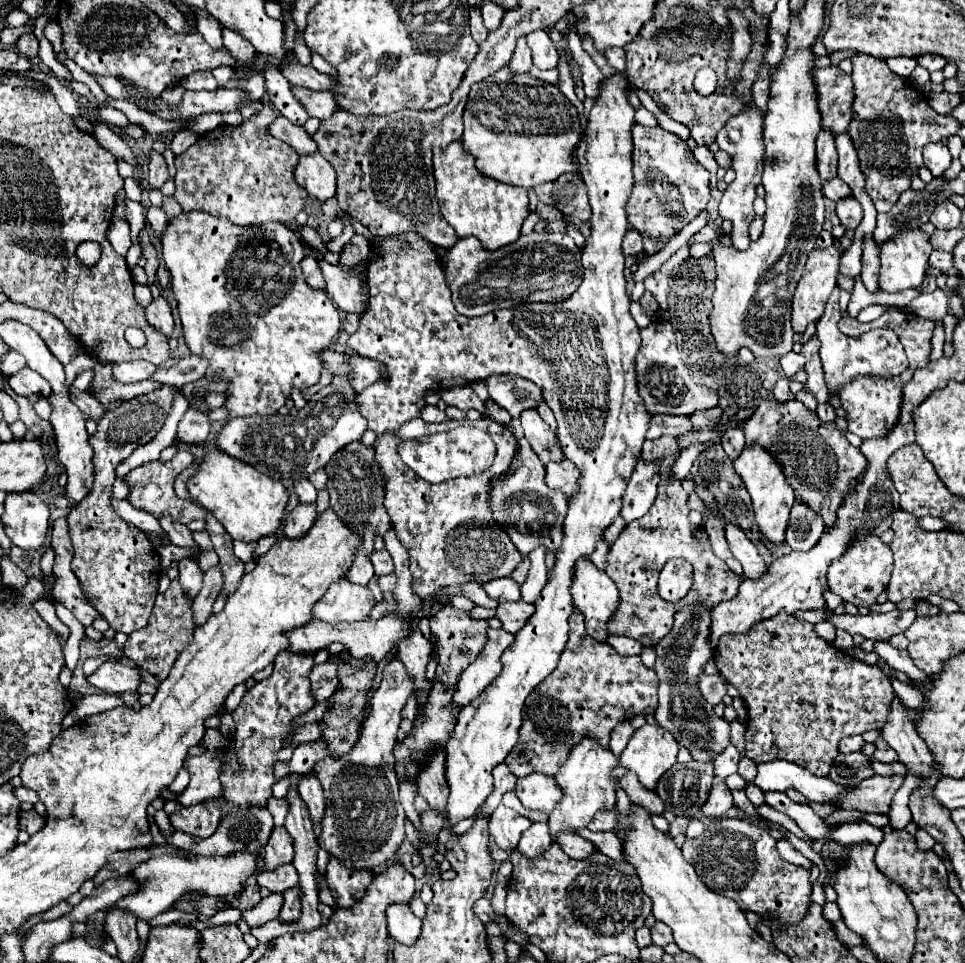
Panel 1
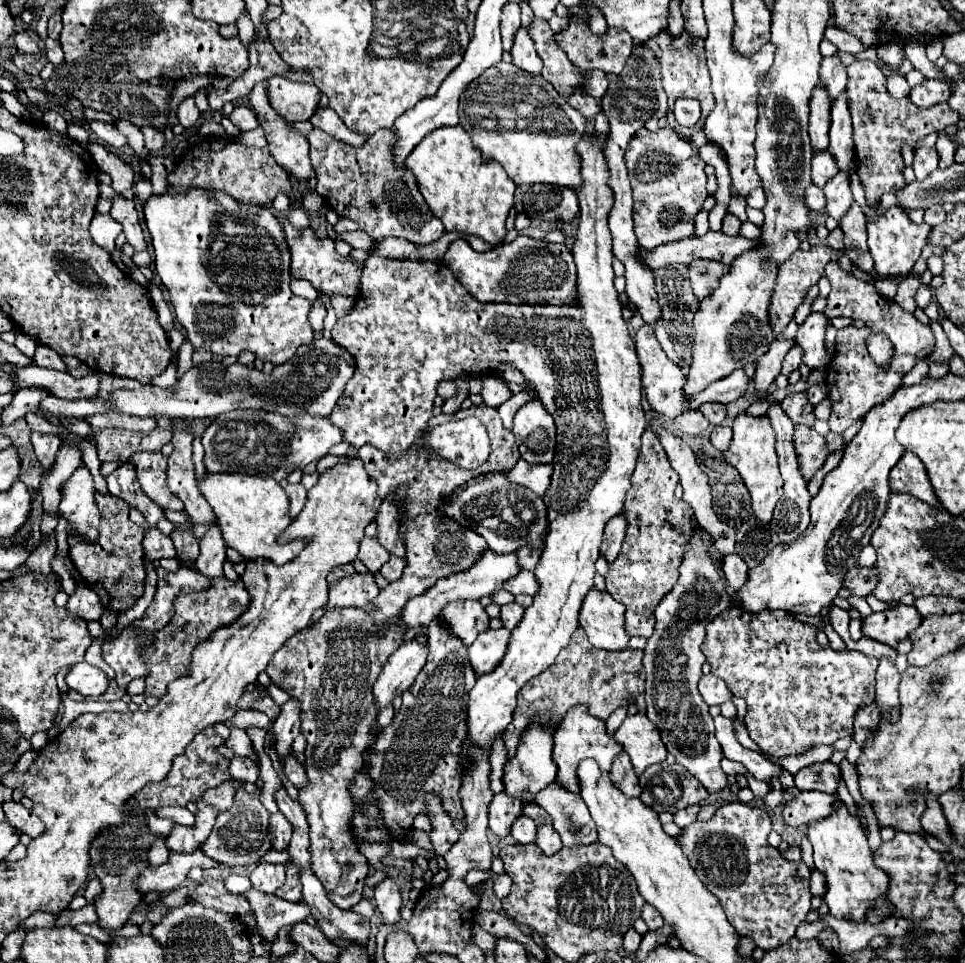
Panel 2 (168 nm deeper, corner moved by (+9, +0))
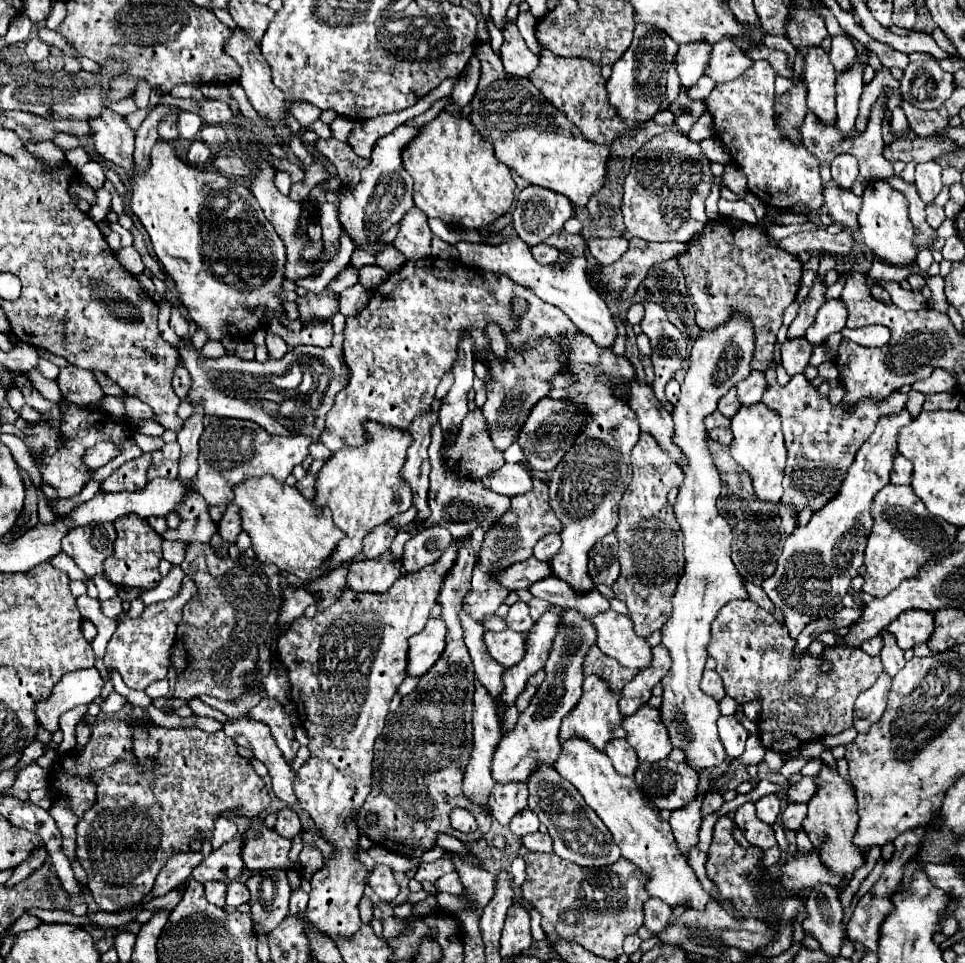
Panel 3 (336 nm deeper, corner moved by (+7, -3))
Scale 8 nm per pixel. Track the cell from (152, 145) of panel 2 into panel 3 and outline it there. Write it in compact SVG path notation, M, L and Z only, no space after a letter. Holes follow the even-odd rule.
M172 114L162 118L160 126L158 126L158 134L160 134L162 142L174 142L178 138L178 118Z

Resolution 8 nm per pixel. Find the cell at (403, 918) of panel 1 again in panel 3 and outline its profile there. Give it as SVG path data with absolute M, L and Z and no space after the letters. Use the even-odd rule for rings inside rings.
M376 864L376 868L370 872L368 878L368 886L386 902L392 902L398 894L398 884L394 880L394 874L388 866L384 864Z

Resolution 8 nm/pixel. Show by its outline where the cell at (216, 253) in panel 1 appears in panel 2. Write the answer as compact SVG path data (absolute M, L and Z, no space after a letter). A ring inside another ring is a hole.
M170 191L162 197L150 197L144 203L144 217L146 217L146 227L150 231L152 237L152 247L154 247L154 267L156 273L162 281L162 285L168 289L170 293L170 301L176 309L176 319L178 323L186 329L186 339L192 343L194 349L206 349L214 355L222 355L222 357L238 357L242 351L252 351L256 355L256 359L260 359L262 363L270 361L274 365L282 365L286 361L290 361L290 357L294 357L296 349L300 345L306 345L314 339L314 329L310 327L308 321L308 313L312 303L304 297L296 297L290 291L290 247L286 243L282 225L278 221L278 217L264 207L246 207L242 203L234 203L234 199L230 199L230 195L222 195L222 193L214 193L214 195L206 195L206 191L186 191L186 193L176 193Z

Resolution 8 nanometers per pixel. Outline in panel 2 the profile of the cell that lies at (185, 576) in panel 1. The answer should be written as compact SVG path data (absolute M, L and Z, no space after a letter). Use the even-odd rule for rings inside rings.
M192 523L188 527L178 527L178 531L172 535L172 541L176 545L176 561L182 565L194 563L198 557L198 539L192 535Z

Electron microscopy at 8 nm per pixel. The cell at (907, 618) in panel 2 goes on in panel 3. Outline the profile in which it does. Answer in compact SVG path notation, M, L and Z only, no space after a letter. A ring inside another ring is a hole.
M908 610L896 618L896 622L886 626L888 632L896 636L896 642L902 650L914 648L920 642L926 642L934 632L934 616L924 614L924 610Z

